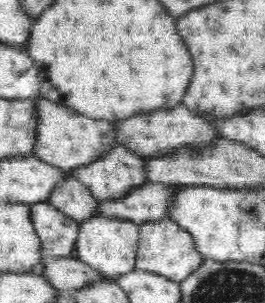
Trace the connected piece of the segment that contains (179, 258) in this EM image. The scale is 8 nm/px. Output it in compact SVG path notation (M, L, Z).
M170 218L144 222L140 224L138 233L137 270L164 275L169 280L181 283L191 273L198 271L205 261L195 248L193 235Z

